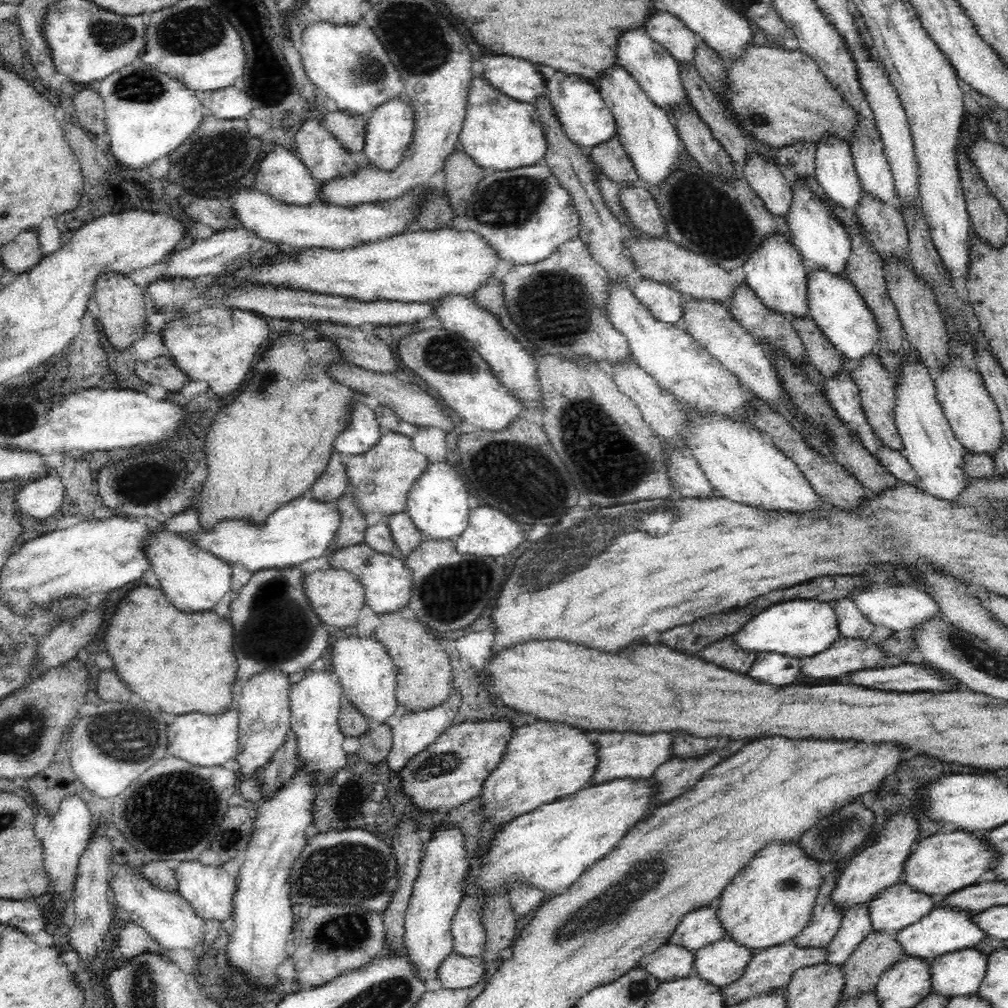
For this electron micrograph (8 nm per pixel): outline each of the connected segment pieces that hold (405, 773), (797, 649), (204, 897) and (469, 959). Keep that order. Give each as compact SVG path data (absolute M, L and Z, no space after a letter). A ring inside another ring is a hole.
M466 720L447 725L446 730L400 772L406 795L416 808L435 811L436 815L446 814L454 806L481 796L490 773L504 760L515 727L506 720Z
M796 598L796 600L782 600L770 604L734 633L733 639L740 648L750 652L774 651L799 659L814 656L828 650L838 638L842 637L834 603L835 601Z
M197 860L181 862L175 868L176 878L178 882L178 893L184 898L196 914L206 920L228 920L233 917L234 912L234 896L238 890L237 877L232 877L224 866L212 867L210 865L202 865Z
M455 950L446 954L438 966L442 989L468 988L474 986L484 974L483 953L478 956L462 956Z

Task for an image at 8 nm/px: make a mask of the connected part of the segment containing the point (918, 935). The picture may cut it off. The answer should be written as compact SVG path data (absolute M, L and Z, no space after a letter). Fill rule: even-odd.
M938 904L926 916L922 916L914 924L904 926L894 935L901 944L905 956L921 956L933 960L946 952L972 948L987 937L982 928L973 921L973 916L978 913L978 910L965 910L965 908L955 908L952 905Z

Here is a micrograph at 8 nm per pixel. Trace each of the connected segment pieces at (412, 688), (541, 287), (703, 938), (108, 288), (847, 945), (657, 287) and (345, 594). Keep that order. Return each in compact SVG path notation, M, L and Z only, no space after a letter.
M398 613L379 616L380 625L374 630L377 638L388 648L396 663L396 704L404 706L405 713L422 712L440 706L453 692L453 670L448 653L436 639L430 637L426 625L406 620Z
M579 235L566 240L544 260L534 264L514 265L502 279L504 284L504 295L508 312L518 324L522 334L538 348L552 352L556 356L587 356L590 360L600 362L604 367L608 367L610 362L631 356L627 341L620 332L612 326L605 312L605 297L607 288L605 281L596 271L597 260L590 254L584 241Z
M719 897L711 904L686 912L676 930L670 935L669 942L697 951L706 944L712 944L726 937L726 929L719 919L720 902Z
M162 261L148 269L136 270L132 273L108 272L98 276L93 298L100 307L100 324L109 336L108 340L114 349L125 350L144 336L142 324L145 323L147 317L145 314L146 300L144 300L142 288L156 281L164 270L164 261Z
M870 902L856 904L843 912L840 928L827 944L825 962L842 965L849 954L872 932Z
M644 279L636 284L634 295L658 322L680 325L685 297L674 288Z
M330 566L327 570L316 570L316 572L304 575L302 588L316 615L332 632L354 630L358 616L364 608L365 588L353 574L343 568Z

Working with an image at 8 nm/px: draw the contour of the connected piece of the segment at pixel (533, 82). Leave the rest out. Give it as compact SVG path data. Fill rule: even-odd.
M492 54L478 59L484 67L482 76L489 80L496 90L514 100L532 103L547 92L544 76L529 60Z

